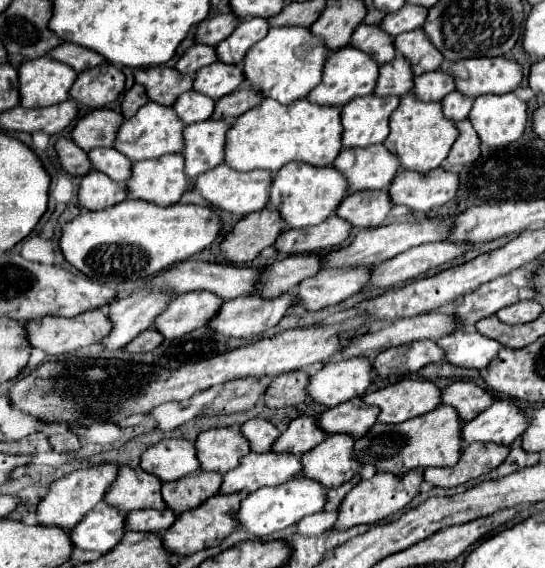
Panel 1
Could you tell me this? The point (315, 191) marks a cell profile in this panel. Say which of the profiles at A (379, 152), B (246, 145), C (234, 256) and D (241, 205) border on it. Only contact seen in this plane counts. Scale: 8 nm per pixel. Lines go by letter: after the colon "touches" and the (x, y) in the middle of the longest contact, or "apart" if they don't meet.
A: touches (343, 176)
B: touches (303, 162)
C: touches (280, 213)
D: touches (269, 189)

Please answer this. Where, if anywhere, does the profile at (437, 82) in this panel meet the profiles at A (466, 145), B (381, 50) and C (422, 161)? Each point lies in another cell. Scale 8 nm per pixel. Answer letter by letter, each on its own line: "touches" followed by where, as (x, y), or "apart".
A: apart
B: apart
C: touches (424, 100)

